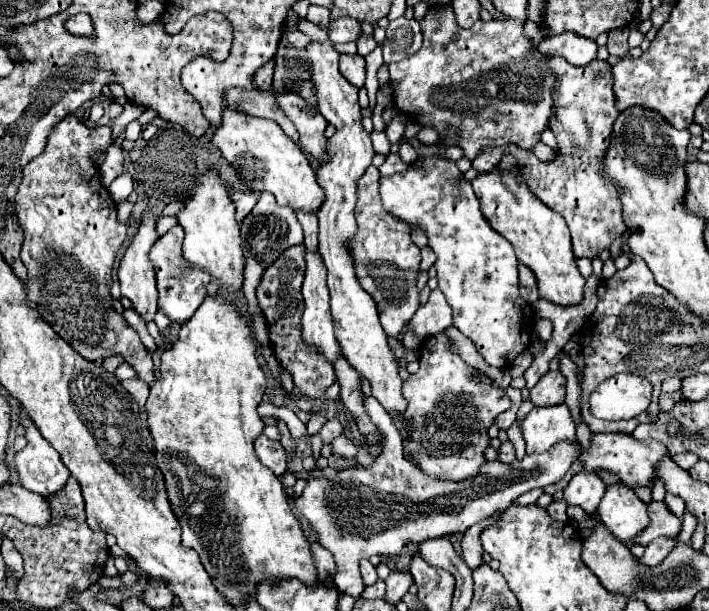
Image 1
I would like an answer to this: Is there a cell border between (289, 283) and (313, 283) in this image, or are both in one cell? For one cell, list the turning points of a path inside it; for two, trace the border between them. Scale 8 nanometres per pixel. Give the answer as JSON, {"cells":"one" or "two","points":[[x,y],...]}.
{"cells":"two","points":[[306,251],[304,252],[305,276],[302,282],[302,296],[305,302],[305,308],[302,314],[303,338]]}

